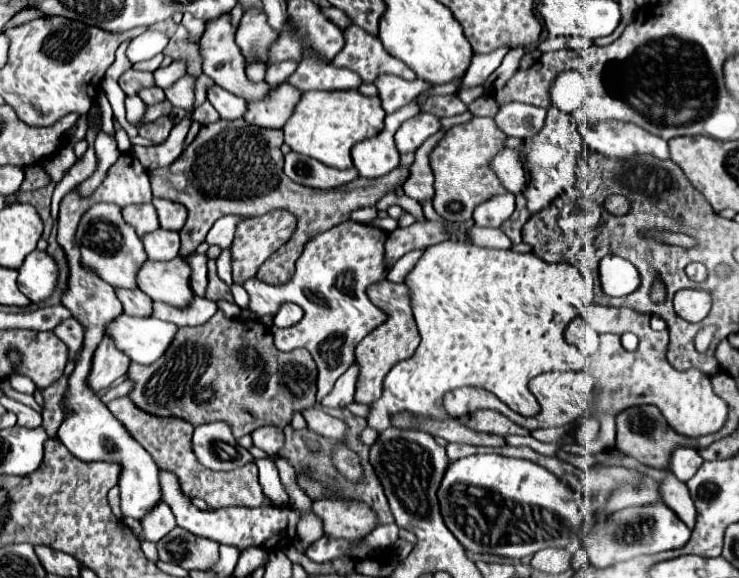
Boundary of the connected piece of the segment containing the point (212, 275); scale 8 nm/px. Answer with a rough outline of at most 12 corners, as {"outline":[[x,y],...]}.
{"outline":[[215,259],[209,267],[207,299],[233,301],[231,287],[217,275]]}

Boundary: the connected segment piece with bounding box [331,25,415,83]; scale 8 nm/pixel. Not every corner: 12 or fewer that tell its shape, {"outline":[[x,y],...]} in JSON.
{"outline":[[357,25],[331,65],[351,69],[363,83],[381,73],[415,79],[377,37]]}

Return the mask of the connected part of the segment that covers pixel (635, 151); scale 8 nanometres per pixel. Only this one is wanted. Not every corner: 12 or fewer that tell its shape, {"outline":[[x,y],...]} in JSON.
{"outline":[[633,123],[579,131],[591,149],[621,161],[669,159],[667,141]]}

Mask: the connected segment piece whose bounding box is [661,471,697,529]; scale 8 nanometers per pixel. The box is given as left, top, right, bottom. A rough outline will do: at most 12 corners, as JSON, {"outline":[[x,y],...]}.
{"outline":[[671,471],[661,481],[661,495],[689,529],[697,511],[687,485]]}

